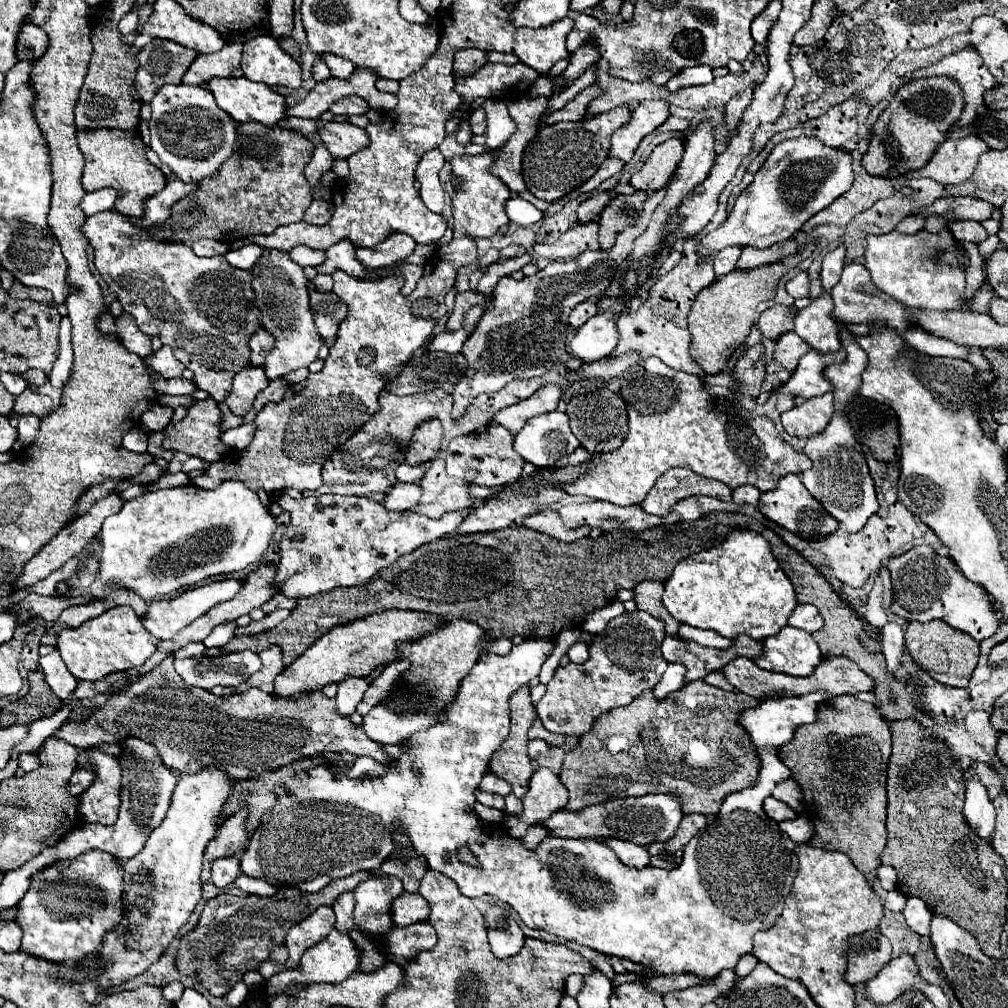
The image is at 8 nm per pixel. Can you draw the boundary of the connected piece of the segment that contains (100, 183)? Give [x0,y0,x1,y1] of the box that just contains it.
[78,129,166,219]

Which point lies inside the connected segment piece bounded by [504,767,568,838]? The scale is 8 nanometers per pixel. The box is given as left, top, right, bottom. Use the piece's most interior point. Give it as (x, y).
(545, 794)

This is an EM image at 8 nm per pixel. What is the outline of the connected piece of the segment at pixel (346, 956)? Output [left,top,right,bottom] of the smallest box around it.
[266,929,362,996]

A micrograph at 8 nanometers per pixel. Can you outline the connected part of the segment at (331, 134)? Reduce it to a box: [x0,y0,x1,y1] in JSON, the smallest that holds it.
[320,121,368,159]

